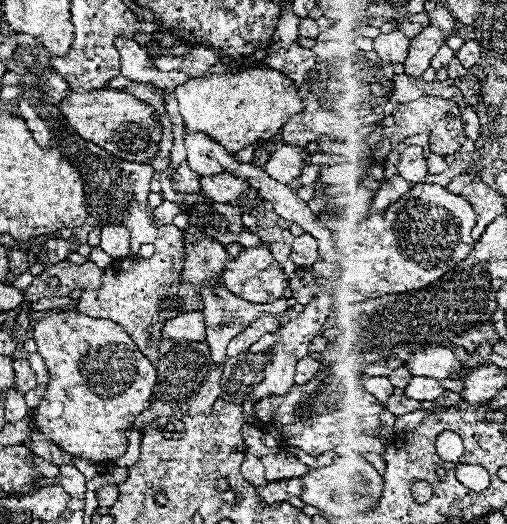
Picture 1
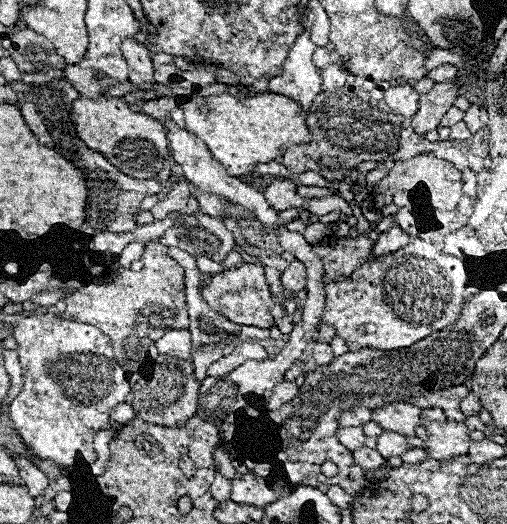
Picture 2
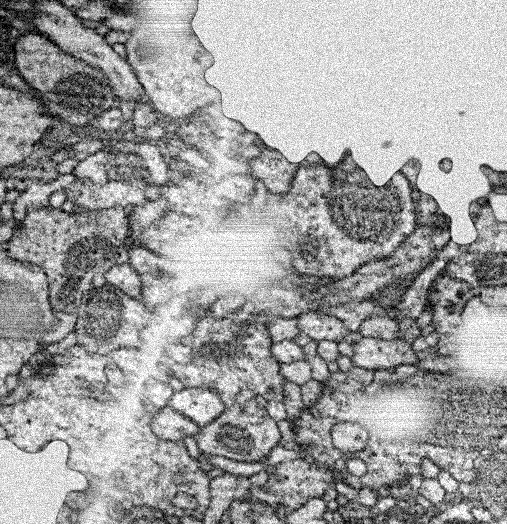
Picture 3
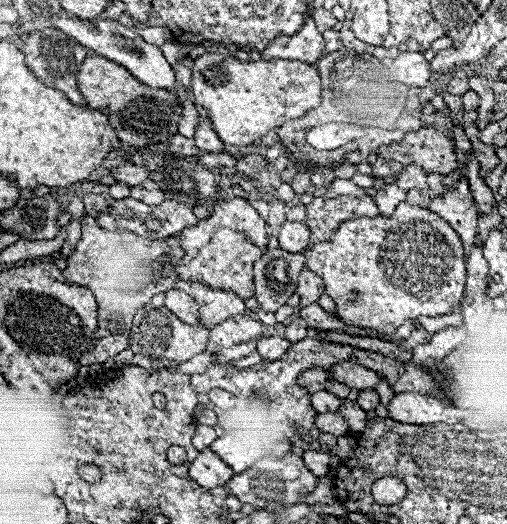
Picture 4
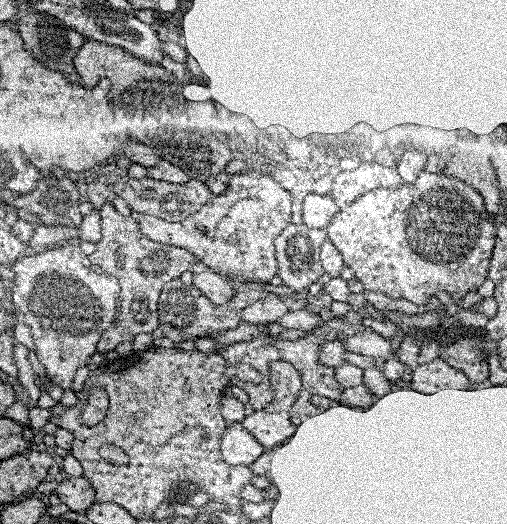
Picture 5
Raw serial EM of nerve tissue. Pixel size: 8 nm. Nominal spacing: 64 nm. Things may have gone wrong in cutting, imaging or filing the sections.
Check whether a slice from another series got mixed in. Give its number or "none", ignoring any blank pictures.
none

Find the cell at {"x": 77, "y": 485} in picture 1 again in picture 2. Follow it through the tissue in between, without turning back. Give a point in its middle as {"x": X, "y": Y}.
{"x": 37, "y": 482}

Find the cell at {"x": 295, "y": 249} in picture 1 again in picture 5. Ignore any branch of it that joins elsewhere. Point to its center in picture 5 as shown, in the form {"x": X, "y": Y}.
{"x": 319, "y": 209}

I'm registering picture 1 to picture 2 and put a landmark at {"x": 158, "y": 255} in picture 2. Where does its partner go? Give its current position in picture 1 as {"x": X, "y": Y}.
{"x": 167, "y": 240}

